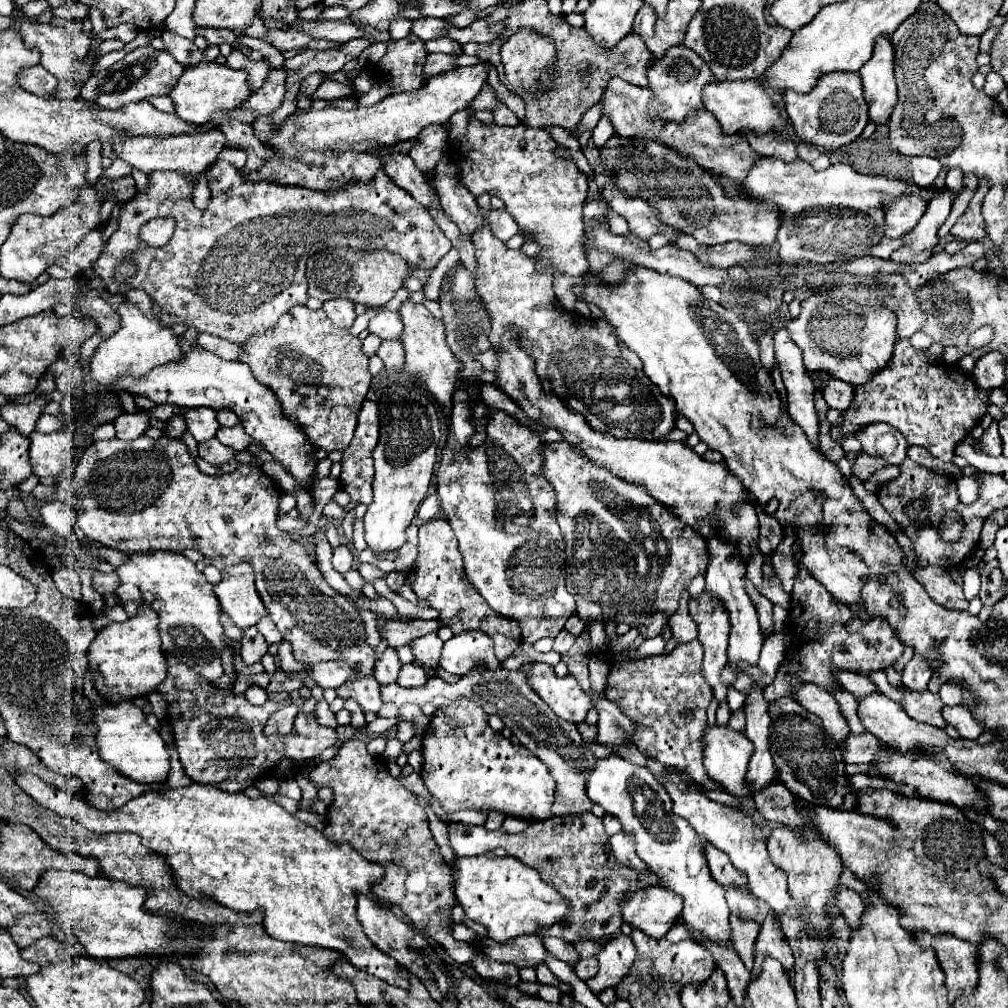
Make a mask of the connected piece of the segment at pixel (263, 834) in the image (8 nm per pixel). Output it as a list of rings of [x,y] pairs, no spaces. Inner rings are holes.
[[[15,774],[13,778],[15,784],[21,786],[21,790],[29,794],[37,804],[61,816],[77,820],[87,830],[139,834],[147,850],[167,856],[167,864],[175,870],[175,882],[187,896],[211,898],[217,904],[239,912],[261,908],[265,912],[263,928],[267,934],[271,934],[271,938],[337,951],[360,970],[365,970],[393,986],[409,986],[409,976],[395,968],[397,962],[391,956],[375,948],[375,944],[361,932],[363,928],[355,916],[355,896],[363,892],[375,898],[375,894],[371,892],[371,882],[383,876],[383,866],[367,862],[347,842],[335,844],[327,840],[323,832],[303,824],[271,798],[249,798],[243,790],[231,794],[229,790],[219,790],[219,786],[215,784],[195,782],[189,786],[173,788],[163,782],[163,786],[143,792],[139,798],[133,798],[119,810],[101,810],[89,806],[79,796],[71,796],[63,790],[47,786],[37,774]]]

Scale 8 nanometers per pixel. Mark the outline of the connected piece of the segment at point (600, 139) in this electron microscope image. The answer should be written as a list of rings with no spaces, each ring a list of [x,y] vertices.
[[[601,118],[599,120],[599,124],[597,124],[597,128],[593,130],[593,134],[591,134],[591,142],[593,142],[593,146],[595,148],[603,148],[605,146],[605,142],[611,138],[615,134],[615,130],[613,130],[613,126],[611,126],[611,122],[609,122],[609,118]]]

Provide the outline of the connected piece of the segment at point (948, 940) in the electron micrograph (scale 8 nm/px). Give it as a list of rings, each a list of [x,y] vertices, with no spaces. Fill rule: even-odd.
[[[915,932],[915,938],[919,938],[919,944],[923,948],[931,946],[935,950],[939,966],[945,972],[945,986],[949,990],[951,1004],[959,994],[971,994],[973,992],[973,988],[977,984],[977,978],[979,978],[977,976],[977,946],[973,942],[959,940],[951,934],[929,934],[929,932]]]

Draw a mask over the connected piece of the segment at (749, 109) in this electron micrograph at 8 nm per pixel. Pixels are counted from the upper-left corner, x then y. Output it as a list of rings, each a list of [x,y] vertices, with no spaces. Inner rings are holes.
[[[757,80],[709,84],[705,86],[703,102],[705,102],[705,108],[719,120],[725,134],[753,132],[757,136],[763,136],[765,132],[781,132],[785,126],[785,118],[781,116],[779,108],[773,104],[771,96]]]

